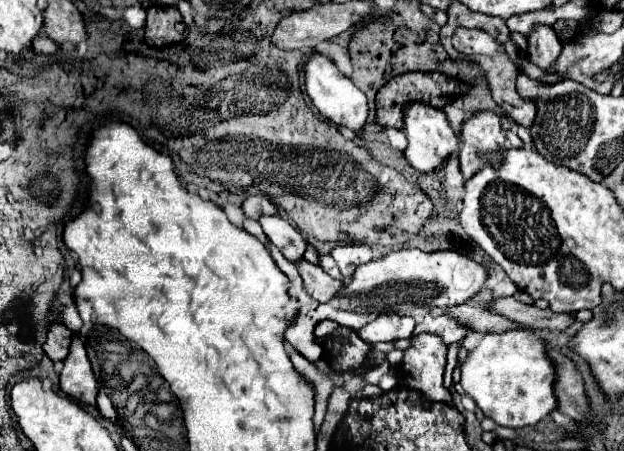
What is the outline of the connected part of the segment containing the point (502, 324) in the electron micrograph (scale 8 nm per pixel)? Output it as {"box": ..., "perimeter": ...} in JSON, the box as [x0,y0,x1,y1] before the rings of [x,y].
{"box":[448,305,518,333],"perimeter":[[[458,305],[454,309],[448,309],[448,315],[456,317],[462,325],[470,327],[472,331],[478,333],[490,333],[490,331],[506,331],[506,329],[516,329],[518,325],[512,323],[510,319],[496,315],[496,313],[482,313],[482,307],[474,307],[474,305]]]}

